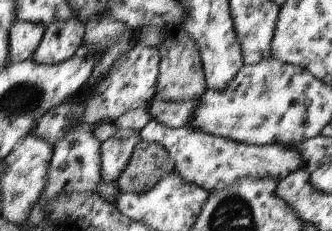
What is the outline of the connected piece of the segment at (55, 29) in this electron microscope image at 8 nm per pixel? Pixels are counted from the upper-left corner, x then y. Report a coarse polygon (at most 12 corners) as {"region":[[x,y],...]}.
{"region":[[75,17],[48,24],[32,59],[63,63],[83,46]]}

